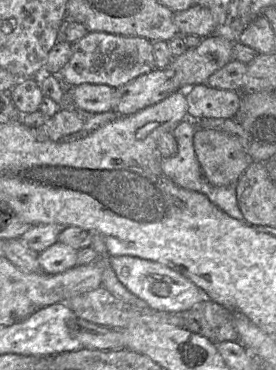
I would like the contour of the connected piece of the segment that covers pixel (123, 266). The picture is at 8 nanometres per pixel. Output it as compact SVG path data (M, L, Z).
M113 256L110 266L127 290L143 300L152 311L179 314L208 299L191 280L160 263L132 256Z

